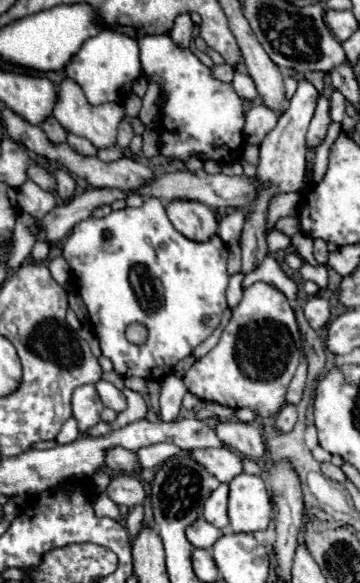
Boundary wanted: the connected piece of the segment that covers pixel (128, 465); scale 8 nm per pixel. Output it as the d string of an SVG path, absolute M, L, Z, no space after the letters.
M120 447L108 449L108 453L104 455L104 467L112 471L124 471L124 473L134 475L136 473L136 453L120 449Z

